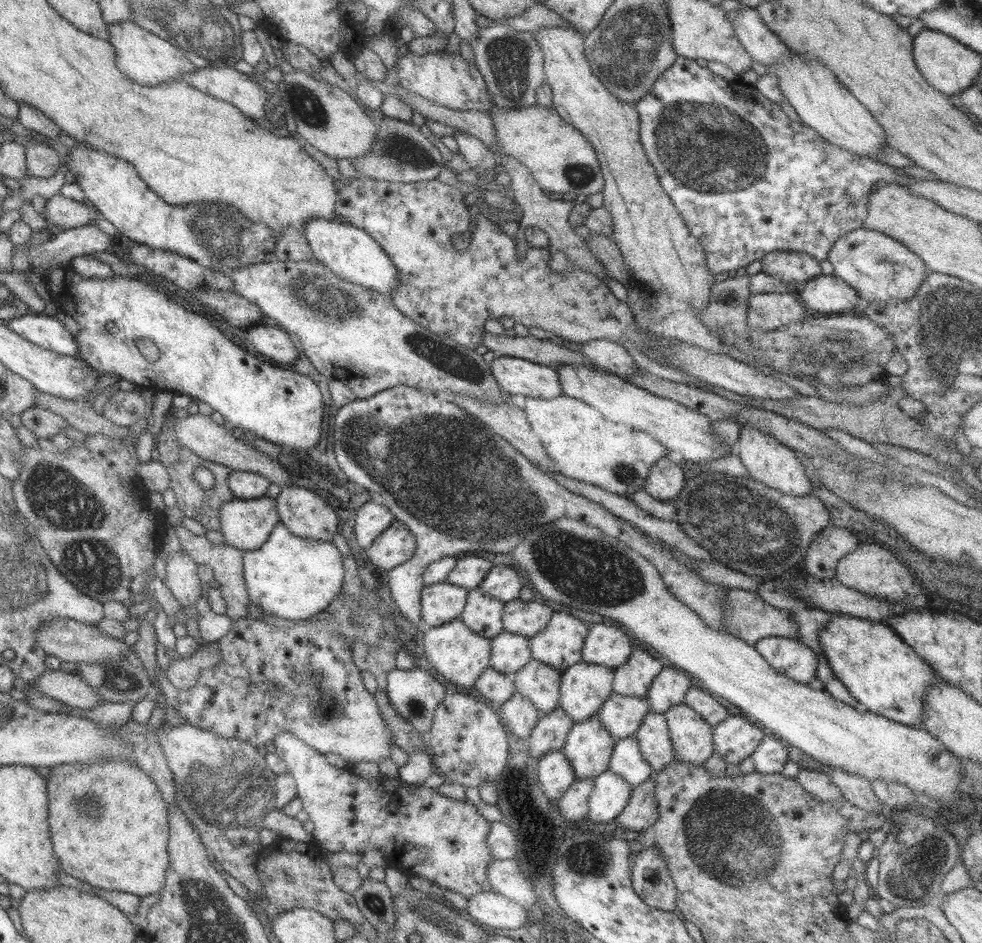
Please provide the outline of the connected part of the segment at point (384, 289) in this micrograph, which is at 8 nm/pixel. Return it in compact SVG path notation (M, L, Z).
M316 216L306 222L304 236L312 247L316 260L330 268L338 278L360 284L364 288L370 288L388 297L390 297L390 292L398 286L398 269L394 266L392 259L362 228L356 228L350 223L337 222L334 218L326 220L326 218Z

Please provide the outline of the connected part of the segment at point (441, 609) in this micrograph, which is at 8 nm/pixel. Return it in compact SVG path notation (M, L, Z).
M447 580L444 583L424 585L421 598L424 621L431 627L437 627L460 618L467 603L468 591Z

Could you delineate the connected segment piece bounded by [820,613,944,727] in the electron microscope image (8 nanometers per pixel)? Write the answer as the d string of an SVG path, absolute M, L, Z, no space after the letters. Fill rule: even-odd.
M834 614L820 633L820 644L834 674L868 711L911 727L919 727L922 722L924 726L927 688L944 682L944 678L892 627L862 617Z

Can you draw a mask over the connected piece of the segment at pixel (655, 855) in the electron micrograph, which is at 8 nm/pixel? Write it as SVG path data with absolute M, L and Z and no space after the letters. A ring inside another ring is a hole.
M656 846L640 851L631 868L633 890L651 908L675 912L677 893L670 877L668 864Z

